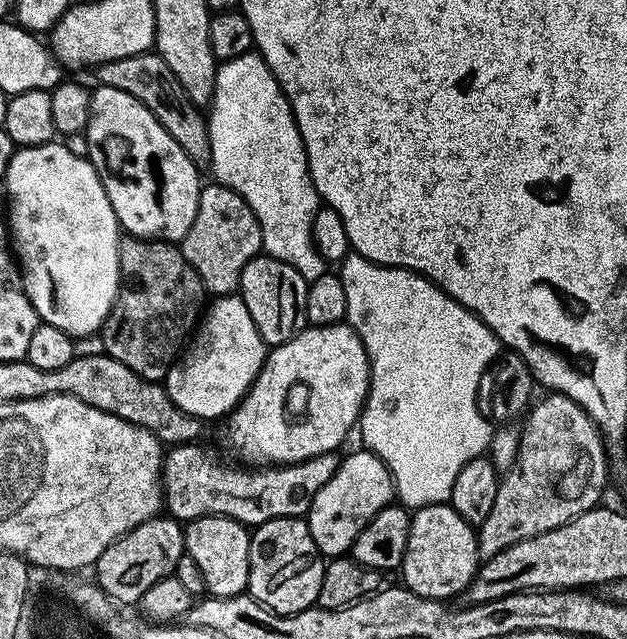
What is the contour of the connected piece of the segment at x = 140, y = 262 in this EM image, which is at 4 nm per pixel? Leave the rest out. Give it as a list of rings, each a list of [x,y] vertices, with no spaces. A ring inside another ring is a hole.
[[[127,236],[118,246],[118,267],[121,281],[118,300],[102,324],[101,348],[106,356],[124,363],[128,371],[136,371],[136,375],[149,381],[165,382],[168,371],[187,348],[203,316],[208,301],[206,289],[200,275],[196,275],[196,271],[184,259],[181,248],[168,241],[144,241],[141,237]]]

